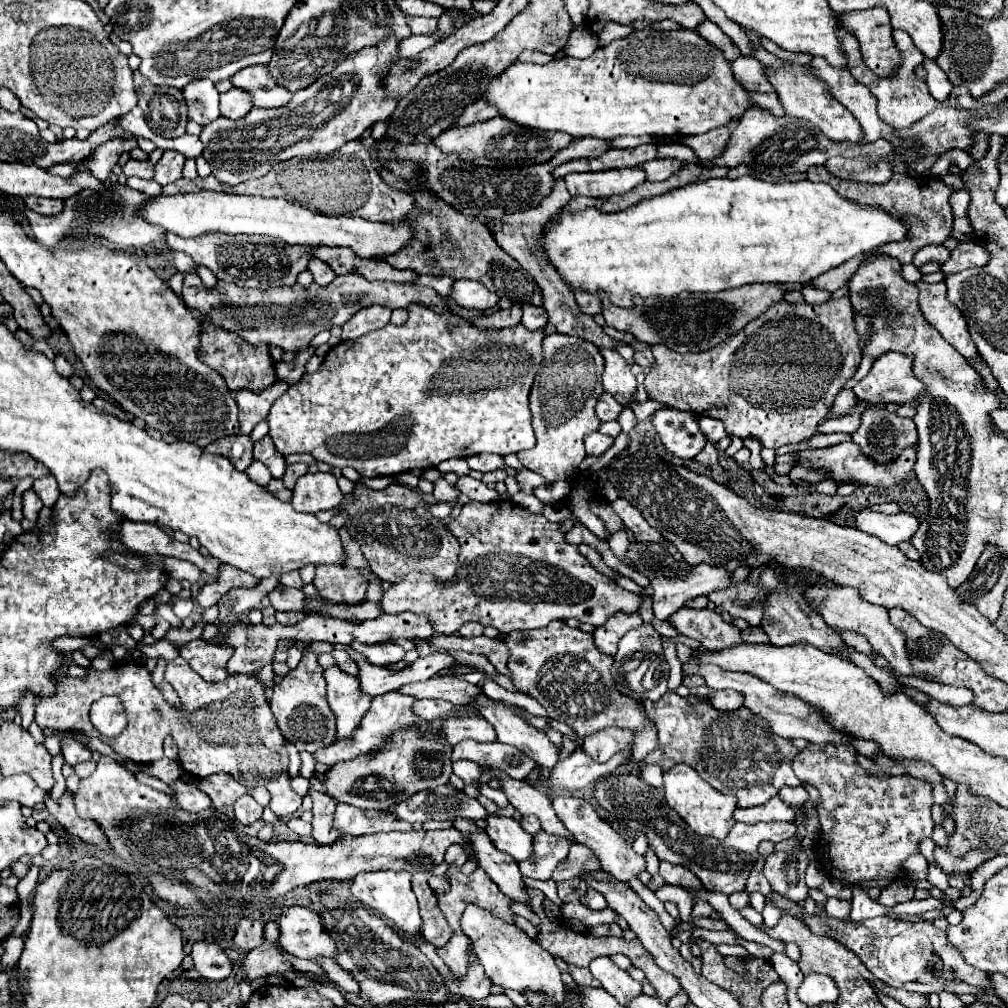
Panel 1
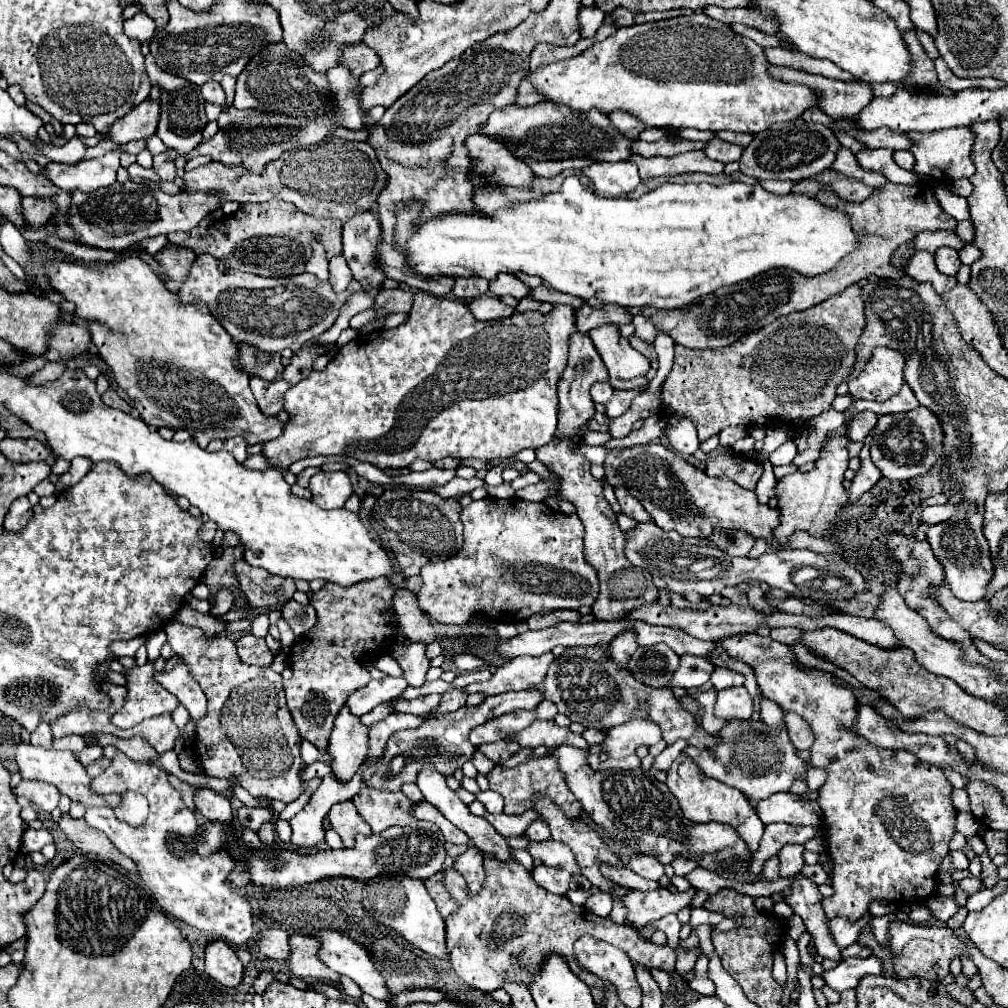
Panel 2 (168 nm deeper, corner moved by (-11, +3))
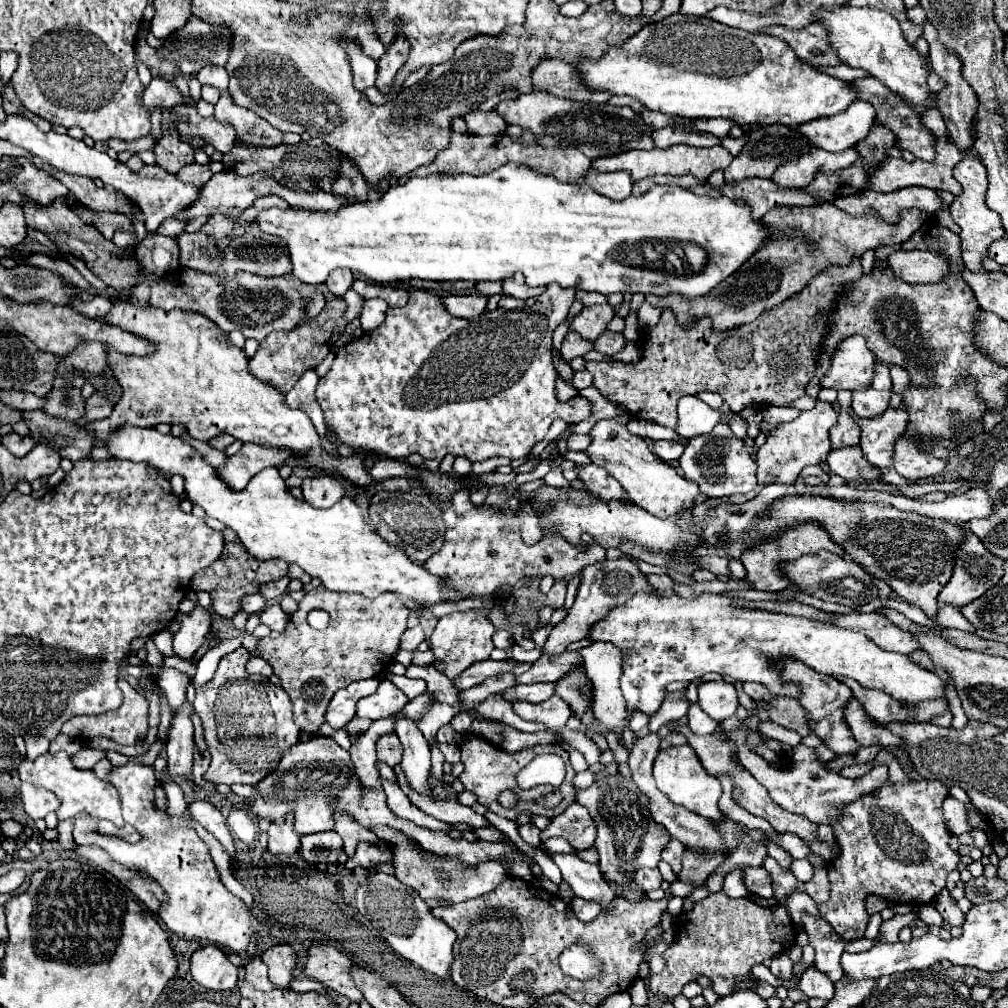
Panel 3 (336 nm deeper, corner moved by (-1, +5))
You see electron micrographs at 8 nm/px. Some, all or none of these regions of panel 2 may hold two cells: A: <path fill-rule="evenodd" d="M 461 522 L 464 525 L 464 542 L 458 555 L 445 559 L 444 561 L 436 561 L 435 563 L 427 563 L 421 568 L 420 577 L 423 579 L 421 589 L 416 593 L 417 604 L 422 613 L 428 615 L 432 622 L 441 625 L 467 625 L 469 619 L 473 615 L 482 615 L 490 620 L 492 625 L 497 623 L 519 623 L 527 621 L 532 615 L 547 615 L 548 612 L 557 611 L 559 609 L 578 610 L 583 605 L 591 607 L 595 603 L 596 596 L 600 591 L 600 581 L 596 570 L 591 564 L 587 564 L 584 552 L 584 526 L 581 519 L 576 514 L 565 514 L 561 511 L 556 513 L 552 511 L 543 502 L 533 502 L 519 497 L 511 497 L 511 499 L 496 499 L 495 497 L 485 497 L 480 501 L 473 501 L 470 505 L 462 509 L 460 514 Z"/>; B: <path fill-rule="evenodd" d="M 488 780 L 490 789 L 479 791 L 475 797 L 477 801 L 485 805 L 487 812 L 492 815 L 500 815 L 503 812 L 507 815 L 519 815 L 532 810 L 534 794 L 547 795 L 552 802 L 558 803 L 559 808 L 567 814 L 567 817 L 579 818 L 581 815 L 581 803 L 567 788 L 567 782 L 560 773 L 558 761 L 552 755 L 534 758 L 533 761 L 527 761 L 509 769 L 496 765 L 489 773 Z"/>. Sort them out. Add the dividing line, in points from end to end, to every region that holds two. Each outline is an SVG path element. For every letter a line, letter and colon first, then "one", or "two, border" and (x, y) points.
A: one
B: two, border (489, 789), (495, 790), (504, 800), (504, 811)

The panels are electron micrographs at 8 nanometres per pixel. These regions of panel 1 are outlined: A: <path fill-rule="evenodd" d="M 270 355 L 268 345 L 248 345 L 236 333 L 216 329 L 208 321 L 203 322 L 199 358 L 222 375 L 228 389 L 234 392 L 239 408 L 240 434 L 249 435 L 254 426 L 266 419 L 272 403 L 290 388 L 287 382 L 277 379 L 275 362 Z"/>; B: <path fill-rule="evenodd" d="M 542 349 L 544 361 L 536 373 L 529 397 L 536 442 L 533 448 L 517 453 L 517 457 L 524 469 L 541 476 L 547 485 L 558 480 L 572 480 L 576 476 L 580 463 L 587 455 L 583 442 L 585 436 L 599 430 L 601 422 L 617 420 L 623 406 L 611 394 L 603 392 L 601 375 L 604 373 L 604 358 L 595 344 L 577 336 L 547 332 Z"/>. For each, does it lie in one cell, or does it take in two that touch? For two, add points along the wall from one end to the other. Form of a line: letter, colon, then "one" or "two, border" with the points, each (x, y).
A: two, border (277, 379), (259, 391), (242, 388), (234, 392)
B: two, border (603, 392), (595, 401), (594, 406), (595, 413), (601, 421)

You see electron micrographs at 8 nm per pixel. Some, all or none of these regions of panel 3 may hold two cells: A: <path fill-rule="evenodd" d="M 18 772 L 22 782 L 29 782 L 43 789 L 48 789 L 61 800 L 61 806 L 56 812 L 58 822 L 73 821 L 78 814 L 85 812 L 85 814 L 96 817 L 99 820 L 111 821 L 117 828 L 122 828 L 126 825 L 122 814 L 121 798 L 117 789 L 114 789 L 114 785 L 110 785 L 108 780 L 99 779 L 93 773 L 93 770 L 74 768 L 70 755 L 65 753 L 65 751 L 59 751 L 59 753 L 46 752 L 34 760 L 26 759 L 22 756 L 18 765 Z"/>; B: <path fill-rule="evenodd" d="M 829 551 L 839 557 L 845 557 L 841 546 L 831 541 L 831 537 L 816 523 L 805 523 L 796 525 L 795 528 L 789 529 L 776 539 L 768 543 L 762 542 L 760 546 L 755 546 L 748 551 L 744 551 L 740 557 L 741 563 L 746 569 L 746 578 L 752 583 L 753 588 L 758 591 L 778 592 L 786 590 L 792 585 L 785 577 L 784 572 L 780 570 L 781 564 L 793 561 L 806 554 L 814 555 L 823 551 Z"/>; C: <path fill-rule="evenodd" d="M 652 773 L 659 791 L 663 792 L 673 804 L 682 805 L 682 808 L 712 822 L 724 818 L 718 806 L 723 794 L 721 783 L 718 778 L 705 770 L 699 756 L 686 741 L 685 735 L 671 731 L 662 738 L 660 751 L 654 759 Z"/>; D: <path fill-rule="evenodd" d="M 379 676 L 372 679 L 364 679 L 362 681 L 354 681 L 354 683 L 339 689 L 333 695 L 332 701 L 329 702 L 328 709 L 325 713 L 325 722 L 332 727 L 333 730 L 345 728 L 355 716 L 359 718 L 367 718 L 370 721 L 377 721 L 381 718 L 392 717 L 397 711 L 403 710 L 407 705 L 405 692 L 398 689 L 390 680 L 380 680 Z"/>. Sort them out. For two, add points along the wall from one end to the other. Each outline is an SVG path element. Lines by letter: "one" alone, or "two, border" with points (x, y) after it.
A: one
B: one
C: two, border (687, 744), (678, 744), (660, 749)
D: two, border (380, 680), (377, 688), (371, 694), (363, 696), (355, 704), (355, 715)

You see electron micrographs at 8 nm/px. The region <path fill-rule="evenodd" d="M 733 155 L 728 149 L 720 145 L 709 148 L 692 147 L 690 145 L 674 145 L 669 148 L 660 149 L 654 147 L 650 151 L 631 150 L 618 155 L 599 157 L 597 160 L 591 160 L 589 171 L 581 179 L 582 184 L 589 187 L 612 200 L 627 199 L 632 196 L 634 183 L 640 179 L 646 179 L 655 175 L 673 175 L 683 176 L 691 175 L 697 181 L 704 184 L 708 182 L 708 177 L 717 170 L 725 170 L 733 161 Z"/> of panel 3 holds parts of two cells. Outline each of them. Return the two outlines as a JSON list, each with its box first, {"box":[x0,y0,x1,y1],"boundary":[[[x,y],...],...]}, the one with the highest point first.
[{"box":[589,144,733,184],"boundary":[[[680,144],[665,149],[654,147],[650,151],[631,150],[618,153],[618,155],[599,157],[597,160],[591,160],[589,170],[599,172],[627,171],[631,175],[633,183],[655,175],[691,175],[694,179],[704,184],[708,182],[708,177],[713,171],[715,172],[719,169],[725,170],[726,167],[729,167],[733,158],[728,149],[720,145],[699,148]]]},{"box":[580,170,634,200],"boundary":[[[589,170],[580,181],[589,187],[612,200],[627,199],[632,196],[634,183],[627,171],[599,172]]]}]

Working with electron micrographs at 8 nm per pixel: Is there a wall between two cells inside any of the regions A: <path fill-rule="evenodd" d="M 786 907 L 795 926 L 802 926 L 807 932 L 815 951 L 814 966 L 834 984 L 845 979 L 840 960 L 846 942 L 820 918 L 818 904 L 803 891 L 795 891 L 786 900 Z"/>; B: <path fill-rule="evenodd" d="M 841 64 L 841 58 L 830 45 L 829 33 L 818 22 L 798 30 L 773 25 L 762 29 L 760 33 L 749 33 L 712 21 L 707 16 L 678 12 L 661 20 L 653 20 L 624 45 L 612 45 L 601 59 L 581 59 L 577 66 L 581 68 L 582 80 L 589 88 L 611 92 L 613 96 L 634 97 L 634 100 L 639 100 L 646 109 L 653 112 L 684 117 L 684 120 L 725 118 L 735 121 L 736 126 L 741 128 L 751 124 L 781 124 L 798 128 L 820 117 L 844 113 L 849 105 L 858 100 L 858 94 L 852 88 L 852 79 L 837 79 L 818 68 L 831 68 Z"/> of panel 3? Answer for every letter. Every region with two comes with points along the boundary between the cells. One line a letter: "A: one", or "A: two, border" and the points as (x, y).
A: two, border (819, 917), (806, 913), (801, 918), (802, 925)
B: two, border (760, 33), (763, 32), (784, 40), (803, 60), (817, 68)

